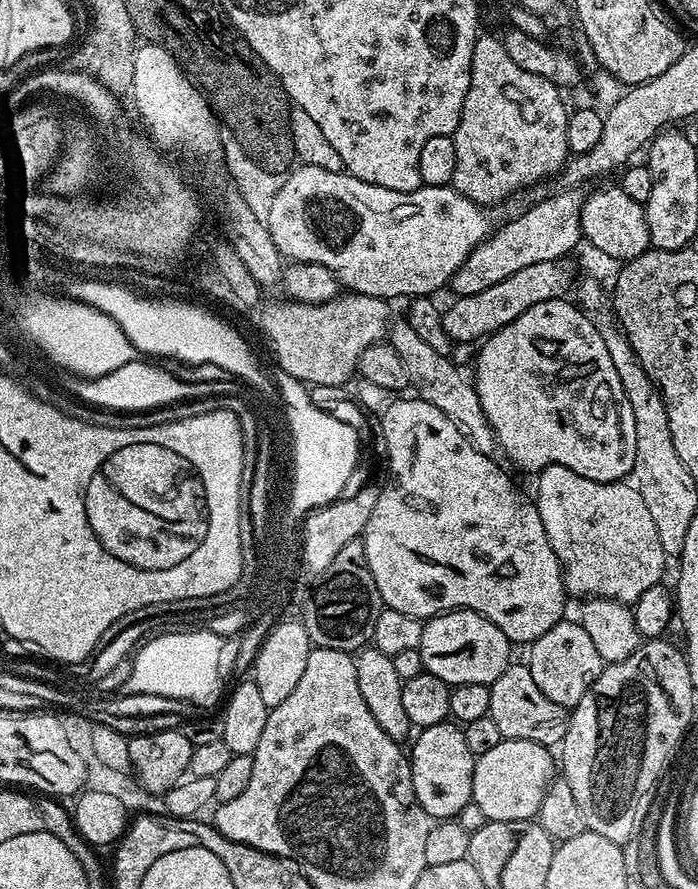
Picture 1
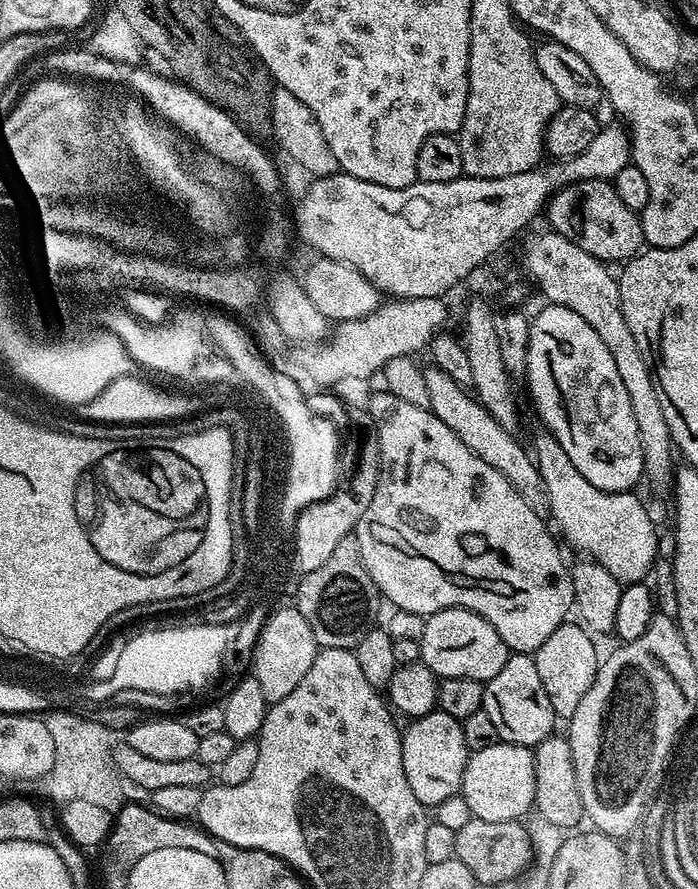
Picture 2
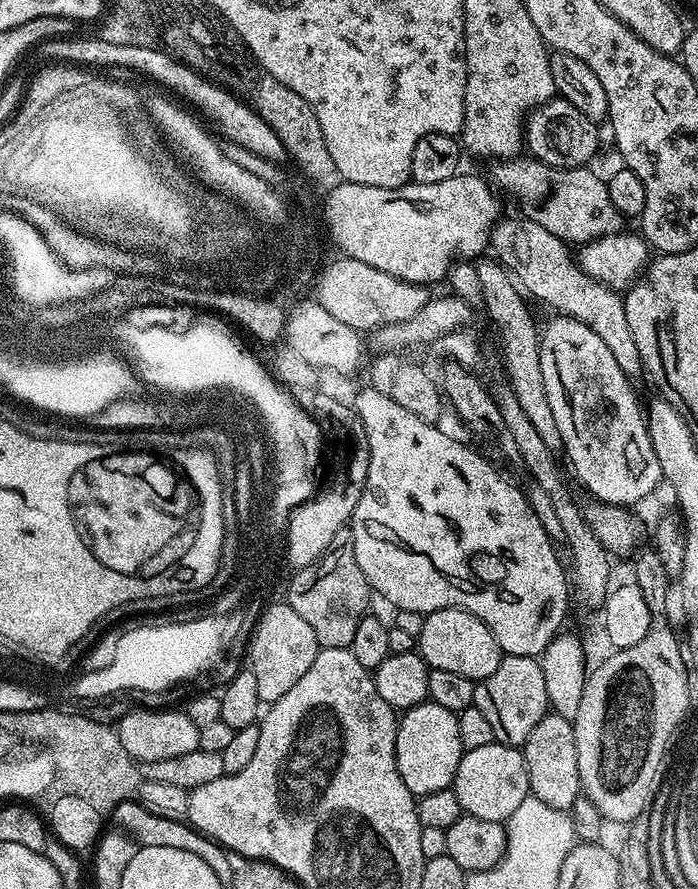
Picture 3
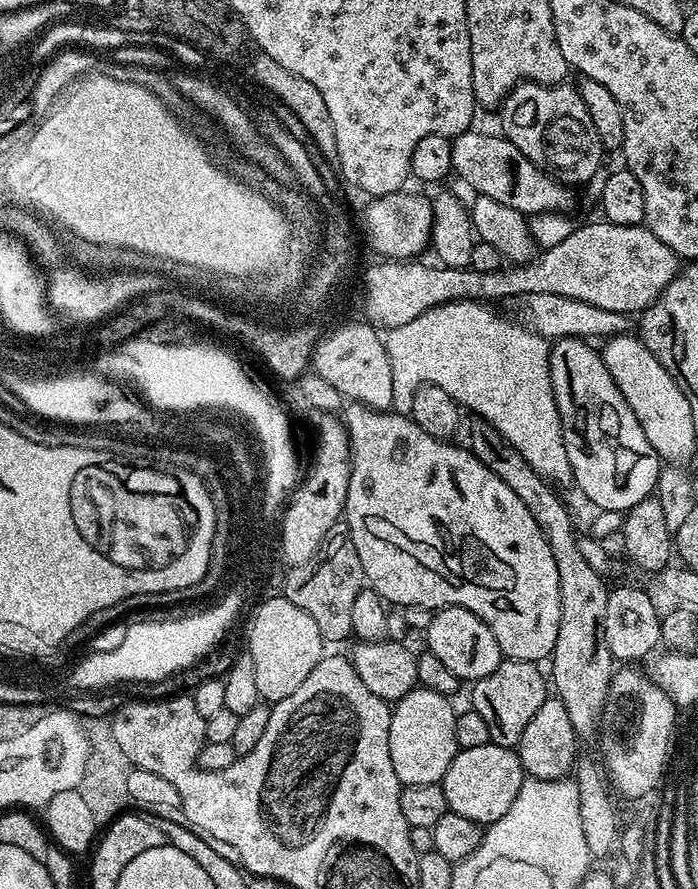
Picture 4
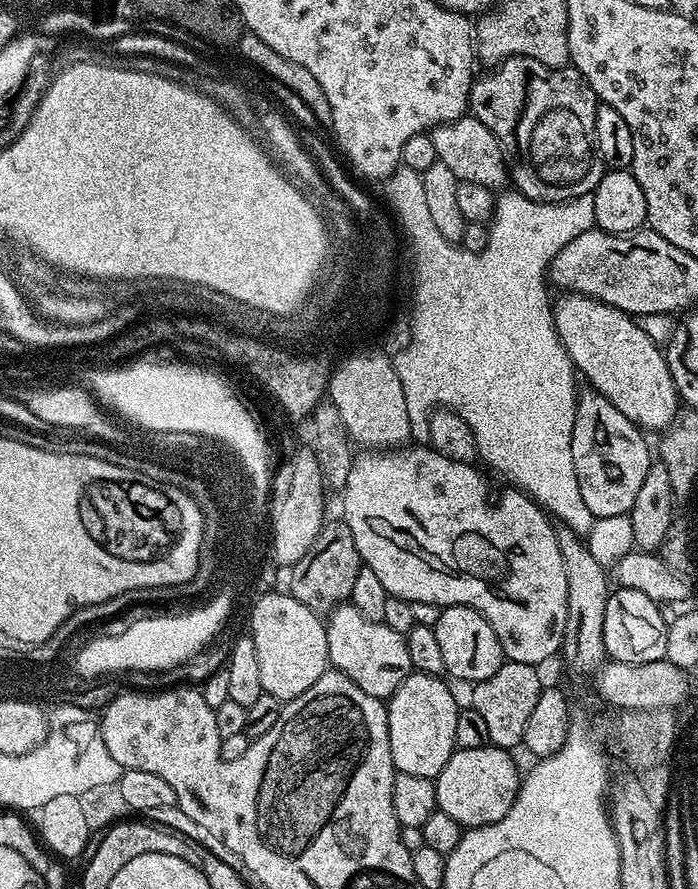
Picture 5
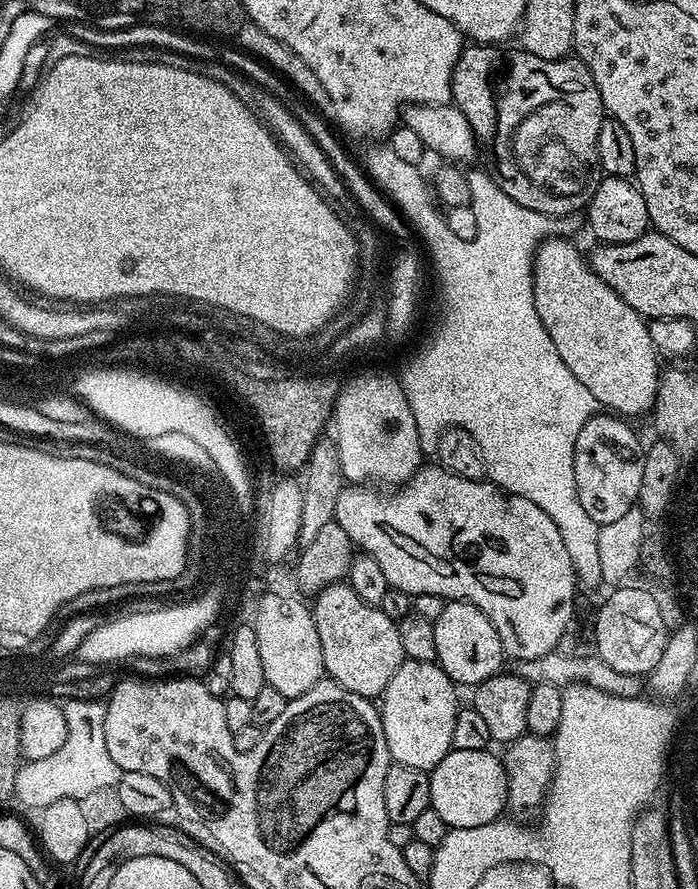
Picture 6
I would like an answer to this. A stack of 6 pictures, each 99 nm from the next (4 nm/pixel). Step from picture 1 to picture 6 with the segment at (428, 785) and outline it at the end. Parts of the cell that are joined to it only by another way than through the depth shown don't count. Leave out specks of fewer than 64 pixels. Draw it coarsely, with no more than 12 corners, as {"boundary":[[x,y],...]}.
{"boundary":[[405,659],[378,711],[393,761],[452,751],[457,685]]}

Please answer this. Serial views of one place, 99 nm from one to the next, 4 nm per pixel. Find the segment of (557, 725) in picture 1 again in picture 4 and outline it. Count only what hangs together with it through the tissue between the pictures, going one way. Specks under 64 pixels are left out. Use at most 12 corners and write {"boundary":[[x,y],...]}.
{"boundary":[[531,660],[471,685],[492,743],[515,749],[550,688]]}

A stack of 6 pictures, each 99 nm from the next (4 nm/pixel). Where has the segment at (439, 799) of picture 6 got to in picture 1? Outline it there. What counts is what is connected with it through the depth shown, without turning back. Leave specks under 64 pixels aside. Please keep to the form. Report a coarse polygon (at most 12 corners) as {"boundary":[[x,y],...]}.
{"boundary":[[501,739],[478,757],[485,821],[530,820],[554,779],[538,742]]}

